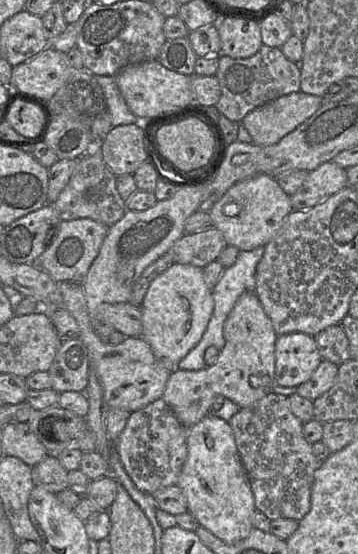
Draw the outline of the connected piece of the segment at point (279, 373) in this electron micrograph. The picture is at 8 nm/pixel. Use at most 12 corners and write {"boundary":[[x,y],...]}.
{"boundary":[[277,336],[275,385],[297,388],[321,361],[315,337]]}

